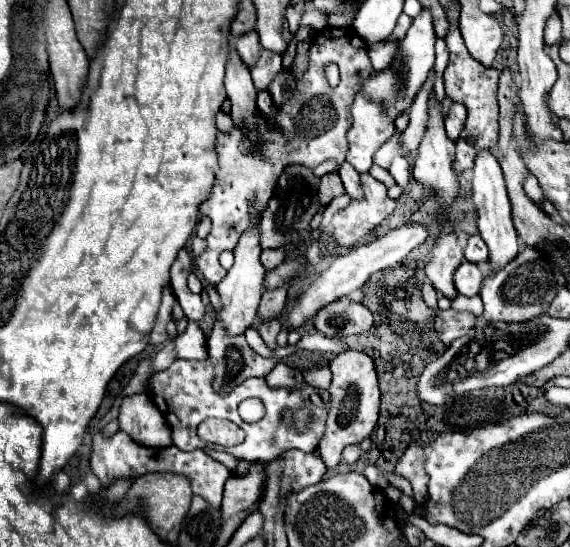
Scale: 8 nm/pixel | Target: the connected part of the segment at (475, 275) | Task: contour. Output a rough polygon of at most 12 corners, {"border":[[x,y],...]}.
{"border":[[463,260],[453,276],[455,290],[475,296],[481,290],[479,266]]}

